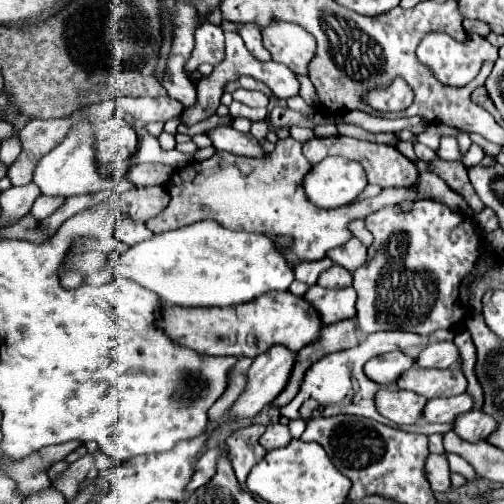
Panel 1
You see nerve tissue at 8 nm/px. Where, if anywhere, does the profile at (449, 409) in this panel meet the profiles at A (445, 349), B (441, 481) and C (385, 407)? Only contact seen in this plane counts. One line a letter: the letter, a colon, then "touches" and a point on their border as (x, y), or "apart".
A: apart
B: apart
C: touches (423, 409)

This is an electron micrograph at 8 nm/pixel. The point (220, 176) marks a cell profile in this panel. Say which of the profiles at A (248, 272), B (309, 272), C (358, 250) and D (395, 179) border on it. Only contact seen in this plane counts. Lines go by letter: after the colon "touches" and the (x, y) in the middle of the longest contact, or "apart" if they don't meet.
A: touches (214, 221)
B: touches (310, 260)
C: touches (338, 245)
D: touches (403, 186)

